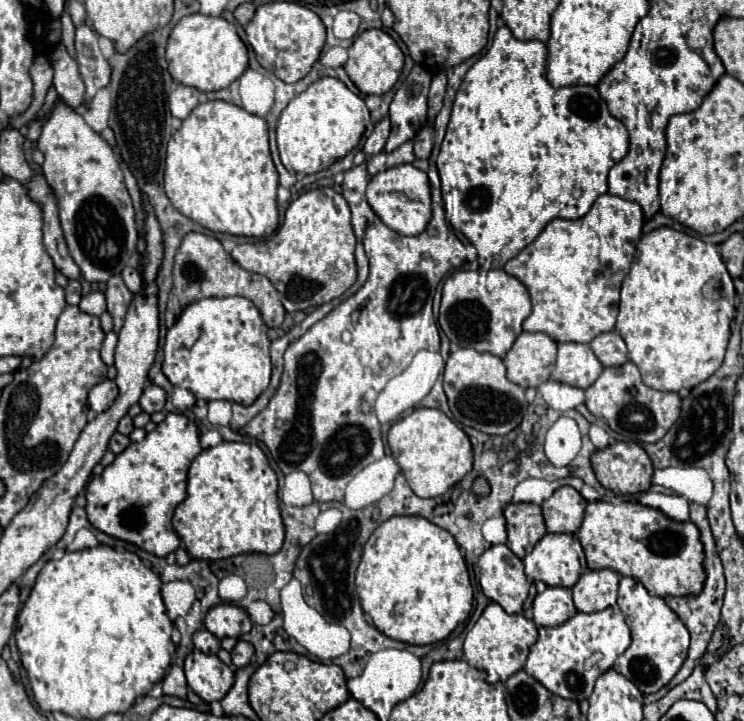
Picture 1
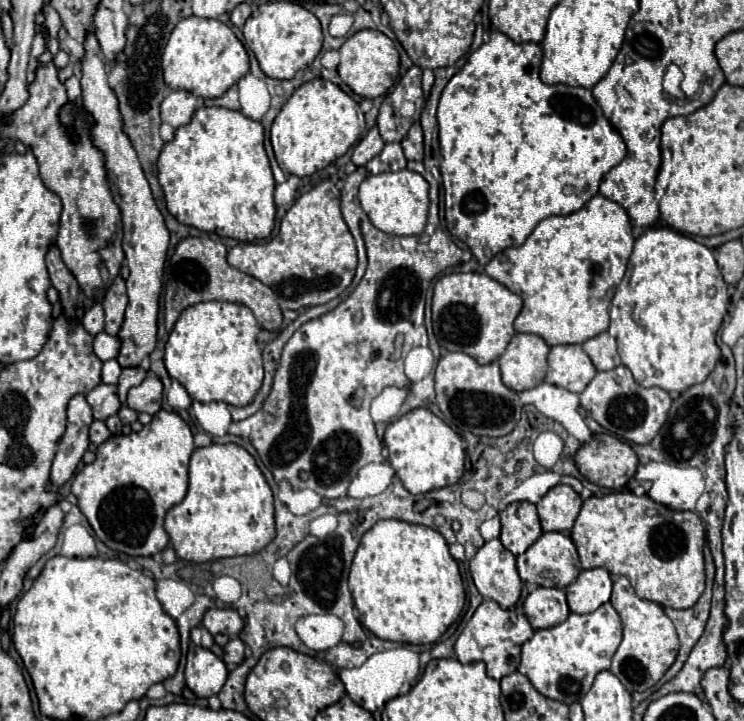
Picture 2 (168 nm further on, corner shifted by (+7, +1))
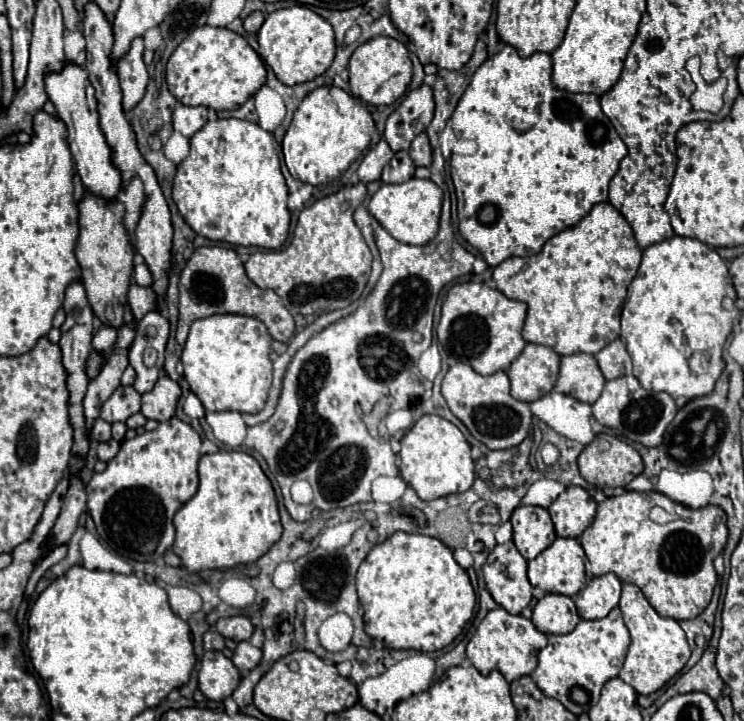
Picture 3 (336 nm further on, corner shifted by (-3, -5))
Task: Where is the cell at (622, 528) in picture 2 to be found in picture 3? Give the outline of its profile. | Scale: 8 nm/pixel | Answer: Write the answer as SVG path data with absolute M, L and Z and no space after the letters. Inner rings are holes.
M624 492L622 496L606 498L602 504L598 504L594 522L580 536L580 544L586 554L586 583L591 576L594 578L612 572L620 578L620 582L636 584L660 616L674 620L696 618L712 598L712 590L718 582L712 560L716 552L724 548L726 540L726 514L718 506L692 510L668 500L658 492ZM652 506L674 510L680 520L674 524L656 524L648 518Z

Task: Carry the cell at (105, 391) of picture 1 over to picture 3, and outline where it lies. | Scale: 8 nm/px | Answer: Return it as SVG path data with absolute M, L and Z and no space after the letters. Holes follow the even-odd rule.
M118 386L104 402L100 418L114 424L126 422L132 414L140 412L140 394L132 386Z

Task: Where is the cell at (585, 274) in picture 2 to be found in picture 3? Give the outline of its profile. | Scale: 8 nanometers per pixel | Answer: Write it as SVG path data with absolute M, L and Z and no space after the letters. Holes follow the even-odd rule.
M602 202L596 204L578 224L554 234L538 254L528 258L510 256L504 260L494 268L492 278L504 296L528 304L528 318L522 330L526 342L550 346L560 356L576 352L596 354L620 336L620 312L626 298L626 288L640 266L640 258L642 250L626 218L614 206L610 206L610 202Z

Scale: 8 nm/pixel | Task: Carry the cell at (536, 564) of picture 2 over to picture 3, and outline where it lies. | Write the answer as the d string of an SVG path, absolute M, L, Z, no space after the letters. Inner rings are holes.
M556 538L552 546L528 562L530 584L542 592L574 596L586 584L584 550L574 538Z

